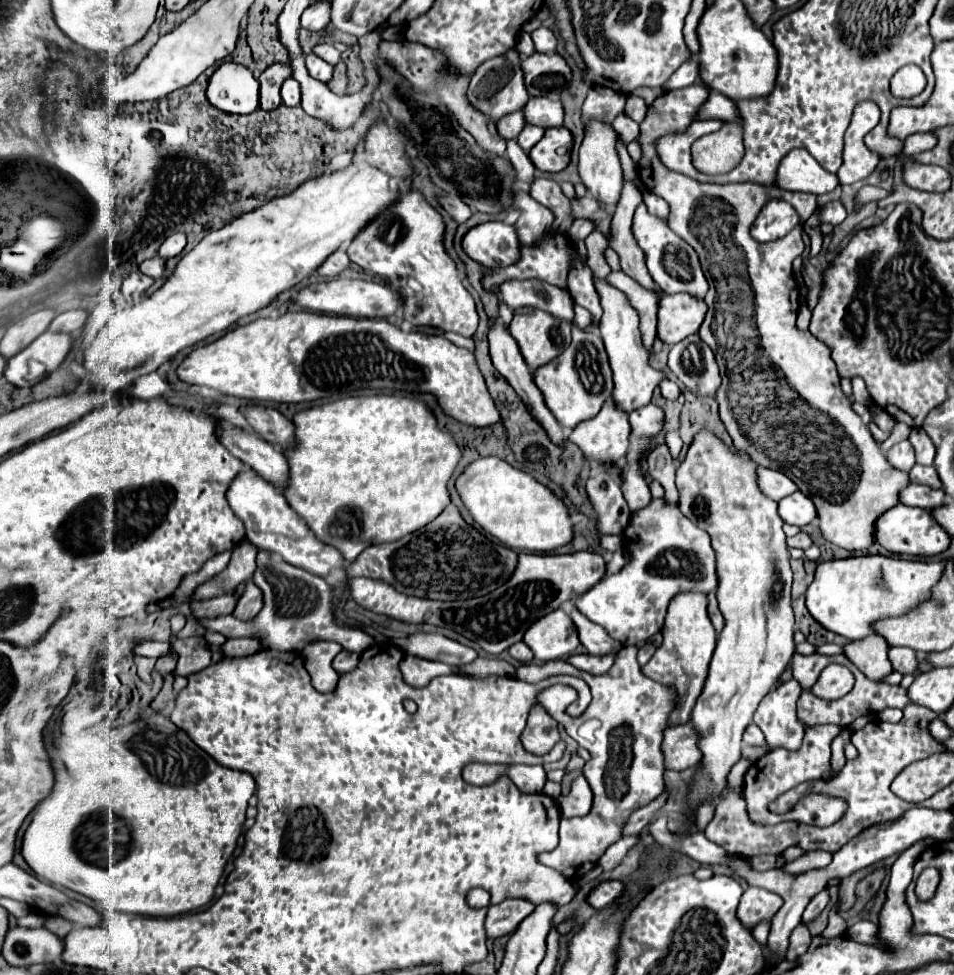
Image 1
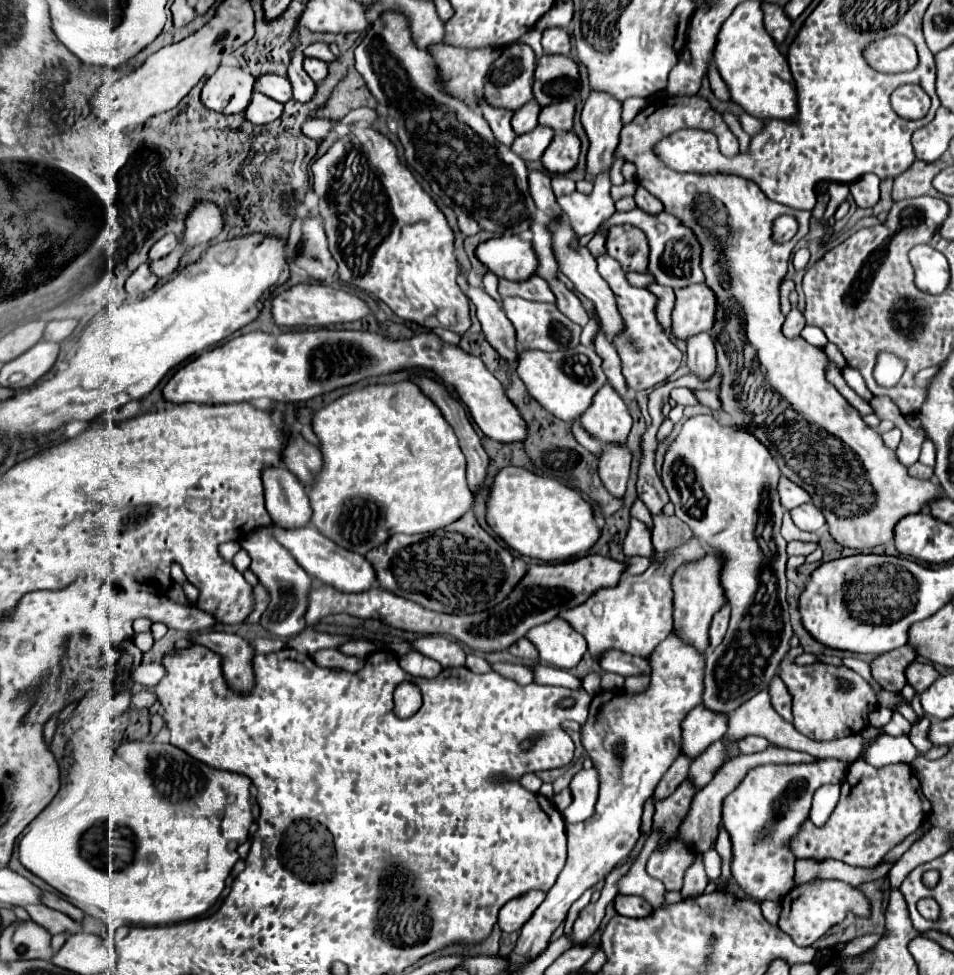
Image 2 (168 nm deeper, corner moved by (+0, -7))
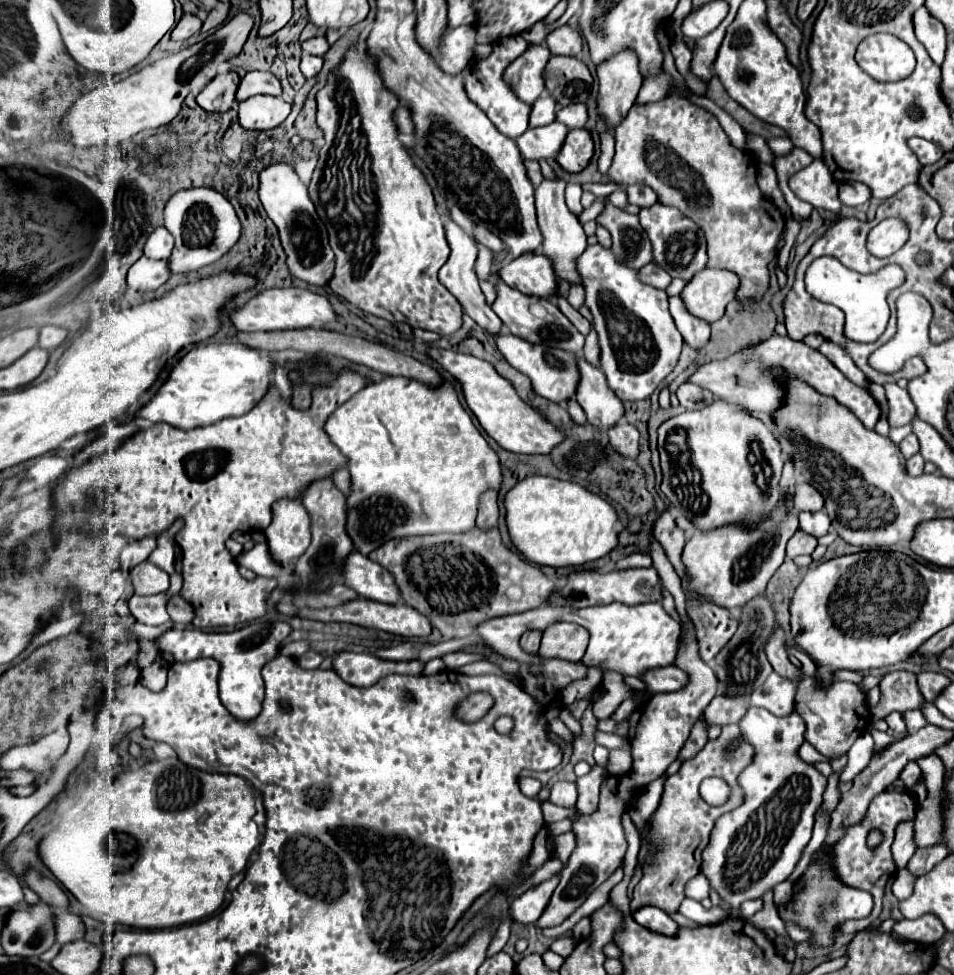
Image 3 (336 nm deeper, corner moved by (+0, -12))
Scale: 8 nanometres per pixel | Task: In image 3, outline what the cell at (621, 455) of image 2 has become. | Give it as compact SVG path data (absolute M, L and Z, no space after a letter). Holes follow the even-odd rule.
M617 423L615 427L609 429L611 445L615 451L619 451L625 457L635 459L639 455L639 429L631 423Z

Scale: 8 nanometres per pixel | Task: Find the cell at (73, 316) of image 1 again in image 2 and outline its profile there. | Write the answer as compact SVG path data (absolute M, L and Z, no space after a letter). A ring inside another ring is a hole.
M53 320L47 324L43 338L53 342L63 342L67 336L71 336L75 326L77 326L77 320Z

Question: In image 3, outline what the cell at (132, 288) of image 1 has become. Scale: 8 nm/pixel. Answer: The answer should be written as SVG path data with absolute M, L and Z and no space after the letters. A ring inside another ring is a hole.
M141 257L131 265L127 275L127 285L133 291L155 291L169 277L171 277L171 271L167 271L167 263L163 259Z

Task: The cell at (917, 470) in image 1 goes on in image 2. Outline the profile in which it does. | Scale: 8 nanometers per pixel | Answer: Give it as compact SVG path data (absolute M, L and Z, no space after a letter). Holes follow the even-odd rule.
M915 462L915 464L909 468L909 474L915 476L915 478L921 478L921 480L931 480L931 478L933 478L933 468Z

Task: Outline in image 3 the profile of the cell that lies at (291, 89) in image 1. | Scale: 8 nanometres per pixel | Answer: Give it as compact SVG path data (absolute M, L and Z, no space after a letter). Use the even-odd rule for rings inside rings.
M251 71L245 77L241 77L241 83L237 87L237 101L245 101L253 95L281 95L281 85L275 75Z

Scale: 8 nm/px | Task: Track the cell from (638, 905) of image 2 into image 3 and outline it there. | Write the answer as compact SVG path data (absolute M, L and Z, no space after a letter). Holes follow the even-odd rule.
M641 907L633 913L633 919L639 925L647 927L649 931L655 931L655 933L661 933L667 937L677 935L677 931L679 931L679 925L665 911L657 909L657 907Z

